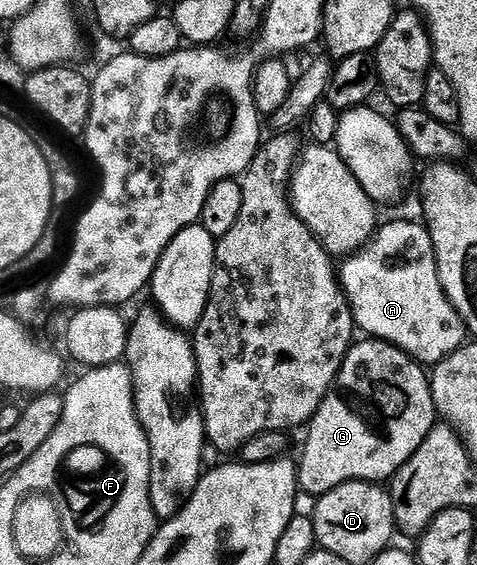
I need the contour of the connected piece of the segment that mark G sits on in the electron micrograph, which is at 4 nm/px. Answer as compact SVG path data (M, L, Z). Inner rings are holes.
M361 338L345 355L336 382L336 387L341 388L341 396L336 396L336 391L330 390L307 425L309 433L305 436L305 449L297 464L300 491L320 498L348 480L388 481L389 464L385 464L385 468L365 468L365 456L373 460L373 456L377 456L373 448L377 448L377 444L385 444L385 452L381 452L385 460L397 460L397 456L406 456L409 460L411 454L423 446L423 438L427 438L427 433L421 424L425 424L429 416L438 419L436 408L429 412L429 399L433 397L433 392L431 389L425 392L429 376L421 380L421 376L417 376L417 372L413 372L413 368L409 368L401 356L397 356L397 360L389 356L389 360L381 364L381 380L385 380L385 392L389 392L389 388L393 388L393 392L389 392L389 400L385 400L389 408L385 408L385 424L381 424L381 436L365 440L369 424L365 424L365 412L361 412L361 408L365 408L365 404L361 404L361 400L365 400L365 376L361 376L361 368L365 368L365 364L361 364L361 348L385 348L387 344L385 340Z

